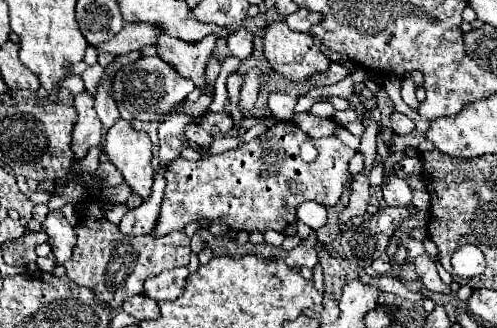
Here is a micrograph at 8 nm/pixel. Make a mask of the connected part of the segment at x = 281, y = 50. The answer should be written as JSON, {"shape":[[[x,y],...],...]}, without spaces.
{"shape":[[[275,20],[265,28],[263,34],[263,54],[267,58],[267,62],[271,64],[271,68],[279,74],[283,74],[285,78],[303,82],[305,78],[323,72],[329,66],[329,58],[319,50],[319,46],[315,44],[311,34],[303,34],[303,32],[293,32],[287,28],[287,24],[283,20]]]}

